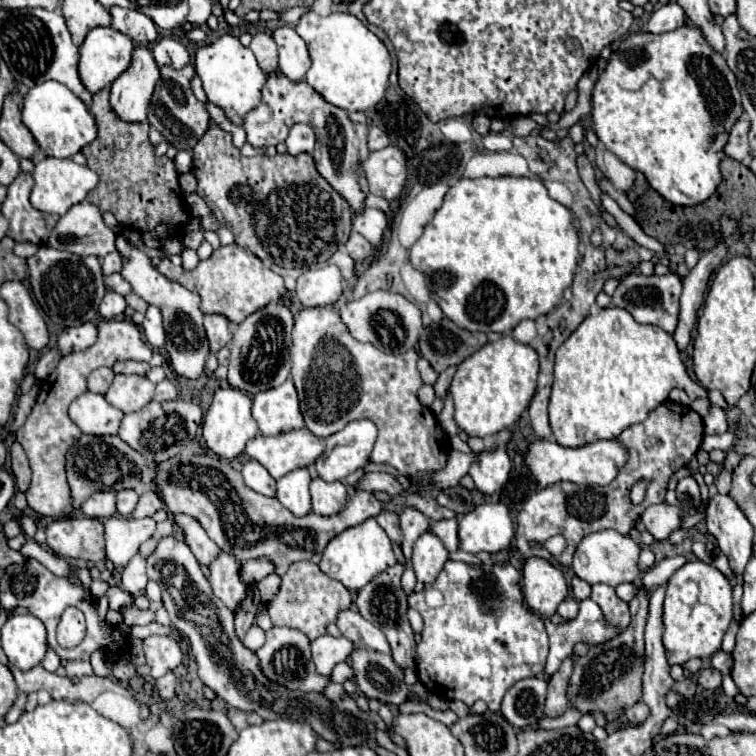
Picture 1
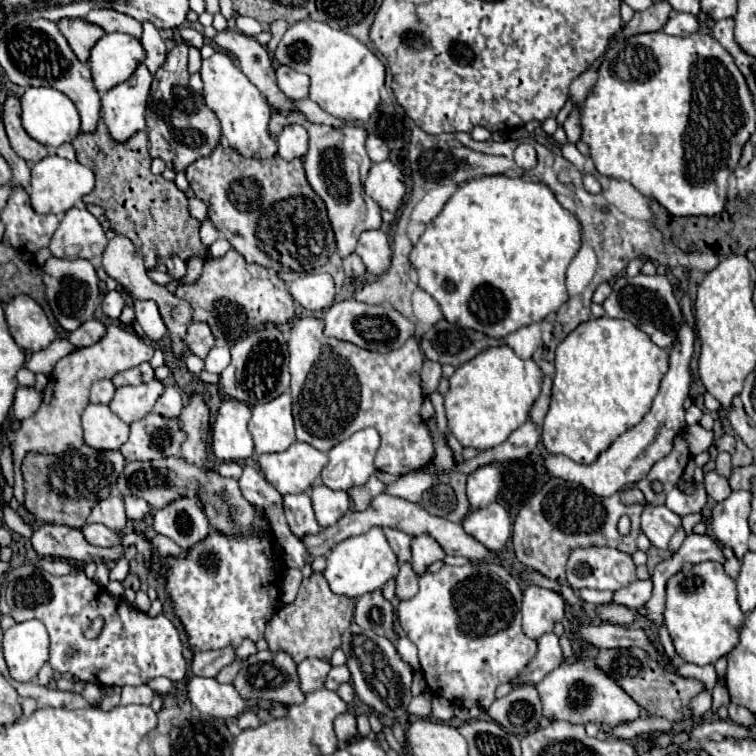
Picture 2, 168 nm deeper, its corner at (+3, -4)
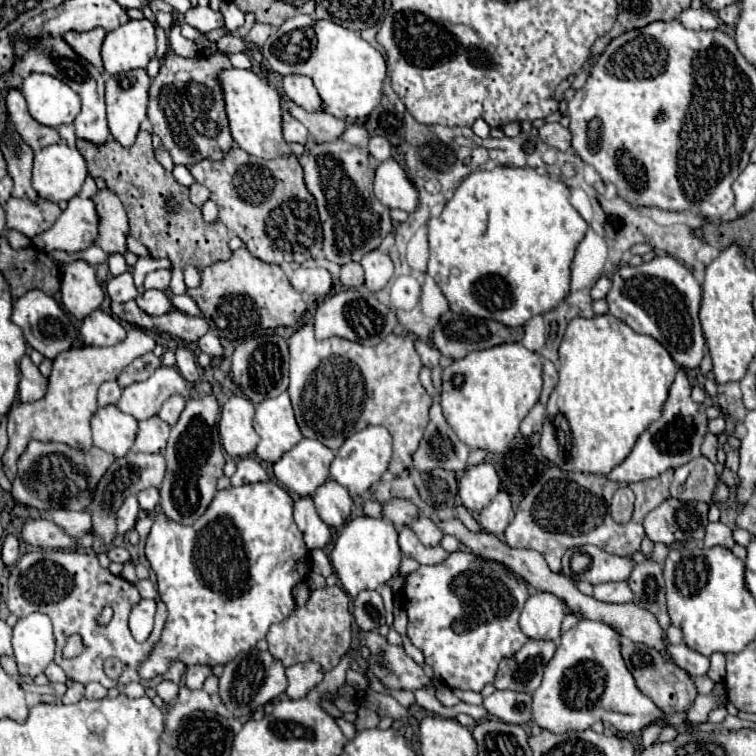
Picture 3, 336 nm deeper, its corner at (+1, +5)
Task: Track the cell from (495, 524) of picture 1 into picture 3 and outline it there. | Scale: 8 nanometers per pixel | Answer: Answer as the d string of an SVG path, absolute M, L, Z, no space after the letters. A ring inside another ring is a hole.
M500 491L492 503L480 511L478 515L478 523L486 533L492 533L496 537L502 537L502 533L506 531L506 527L511 522L514 513L512 513L512 501L510 495L506 491Z

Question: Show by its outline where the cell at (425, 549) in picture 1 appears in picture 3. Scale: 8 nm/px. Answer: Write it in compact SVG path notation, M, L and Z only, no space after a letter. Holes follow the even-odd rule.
M416 517L408 527L418 535L418 539L422 539L422 543L426 543L426 547L434 547L442 539L440 527L428 517Z

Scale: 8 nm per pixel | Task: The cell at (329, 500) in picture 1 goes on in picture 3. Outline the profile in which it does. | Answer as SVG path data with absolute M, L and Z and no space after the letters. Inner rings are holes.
M328 481L322 487L318 487L316 495L312 497L316 511L320 519L330 527L342 527L350 517L352 499L346 491L346 487L338 485L336 481Z

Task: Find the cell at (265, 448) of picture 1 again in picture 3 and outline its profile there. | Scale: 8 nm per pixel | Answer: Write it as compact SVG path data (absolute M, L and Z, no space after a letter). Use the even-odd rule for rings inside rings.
M302 439L294 449L274 463L276 479L300 497L312 497L328 481L334 451L316 439Z

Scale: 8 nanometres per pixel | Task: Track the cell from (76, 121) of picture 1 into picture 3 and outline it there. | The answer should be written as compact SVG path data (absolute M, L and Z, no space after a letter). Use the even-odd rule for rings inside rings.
M30 73L22 83L30 115L48 127L72 123L80 111L80 97L52 75Z

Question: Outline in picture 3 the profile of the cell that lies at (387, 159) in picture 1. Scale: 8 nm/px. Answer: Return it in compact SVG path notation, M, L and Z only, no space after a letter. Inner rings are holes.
M394 159L378 165L374 177L374 193L388 209L402 209L406 213L418 209L418 189Z

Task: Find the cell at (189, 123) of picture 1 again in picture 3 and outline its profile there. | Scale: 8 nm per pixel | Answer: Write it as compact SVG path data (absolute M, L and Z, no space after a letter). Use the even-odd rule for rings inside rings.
M170 53L162 63L160 73L152 79L148 119L176 165L190 167L202 159L220 161L234 147L224 109L224 93L218 81L222 69L232 69L230 59L222 53L204 53L194 59Z

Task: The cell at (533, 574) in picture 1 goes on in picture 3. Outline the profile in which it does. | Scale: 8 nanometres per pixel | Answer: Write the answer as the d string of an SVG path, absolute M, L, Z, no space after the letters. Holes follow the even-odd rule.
M536 593L528 597L520 615L520 629L528 639L560 639L560 625L564 619L564 603L550 593Z

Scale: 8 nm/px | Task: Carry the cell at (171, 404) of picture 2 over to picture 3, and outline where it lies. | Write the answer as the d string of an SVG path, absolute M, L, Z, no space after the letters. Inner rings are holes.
M174 395L174 399L168 399L168 401L162 405L162 411L158 413L158 417L164 419L164 421L172 427L172 425L176 425L182 409L184 409L184 399L178 399L178 397Z

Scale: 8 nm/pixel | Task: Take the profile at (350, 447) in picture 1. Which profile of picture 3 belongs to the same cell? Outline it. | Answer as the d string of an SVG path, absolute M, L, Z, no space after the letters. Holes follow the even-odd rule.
M366 427L344 441L344 445L336 451L336 457L330 467L330 477L348 489L352 497L366 495L388 469L392 457L392 437L384 427Z

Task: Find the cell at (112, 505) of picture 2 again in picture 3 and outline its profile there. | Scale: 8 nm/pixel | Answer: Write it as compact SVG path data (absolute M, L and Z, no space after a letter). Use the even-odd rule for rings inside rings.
M128 497L122 503L122 507L118 509L118 515L116 515L118 517L118 535L124 535L126 531L134 529L134 523L138 519L138 511L140 511L140 507L138 507L136 497Z

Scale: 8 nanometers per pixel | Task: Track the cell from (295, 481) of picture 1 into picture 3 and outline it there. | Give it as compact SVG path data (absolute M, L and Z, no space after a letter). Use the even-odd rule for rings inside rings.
M296 497L294 501L294 521L298 529L304 535L306 547L312 549L324 549L332 541L330 527L318 517L312 497Z

